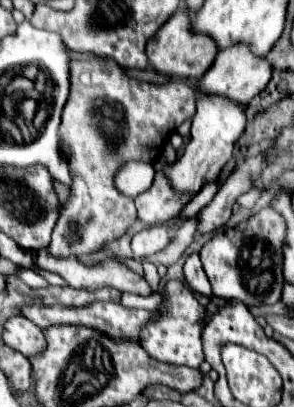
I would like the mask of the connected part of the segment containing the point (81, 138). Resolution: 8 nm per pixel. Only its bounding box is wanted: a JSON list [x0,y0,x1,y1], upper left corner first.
[48,59,196,257]

